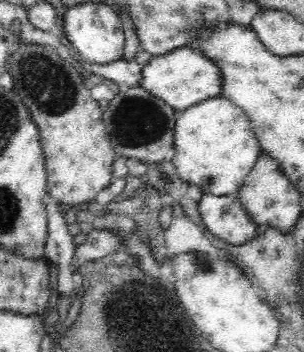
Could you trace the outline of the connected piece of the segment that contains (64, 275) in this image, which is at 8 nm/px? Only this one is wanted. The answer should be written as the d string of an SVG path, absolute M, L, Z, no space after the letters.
M57 211L51 213L48 218L48 234L44 257L50 265L59 268L60 295L70 297L74 293L69 291L72 288L72 261L78 245L75 243L74 236L68 230L65 220L65 213Z

